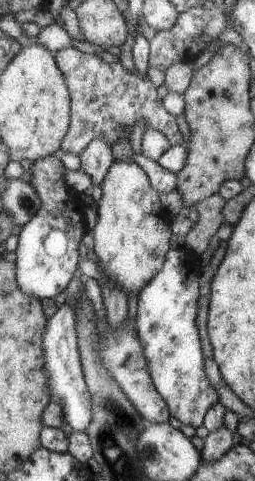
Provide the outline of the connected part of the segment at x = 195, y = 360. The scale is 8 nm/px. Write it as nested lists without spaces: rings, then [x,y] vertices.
[[[181,246],[169,249],[161,269],[149,279],[136,297],[135,331],[143,347],[153,387],[163,398],[170,415],[182,425],[196,428],[205,412],[217,401],[217,391],[203,372],[203,357],[195,319],[199,296],[200,256]]]

